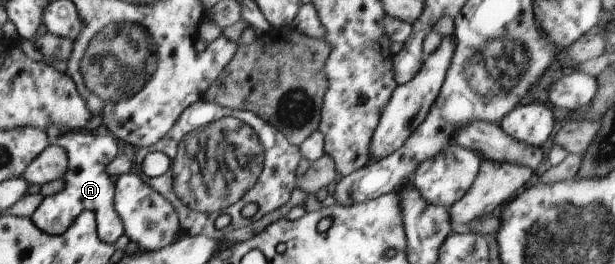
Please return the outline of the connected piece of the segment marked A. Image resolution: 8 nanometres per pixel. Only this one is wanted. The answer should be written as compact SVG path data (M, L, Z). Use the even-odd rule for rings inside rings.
M88 130L62 132L57 144L66 150L68 156L69 166L63 178L67 184L64 190L54 195L46 196L39 208L30 216L30 219L39 230L46 231L50 235L60 235L70 228L74 220L83 211L93 211L97 216L98 237L102 241L115 243L124 233L124 226L114 207L114 183L111 182L111 177L107 175L105 168L116 156L121 154L122 144L117 140L115 141L113 135L102 136L101 133Z

